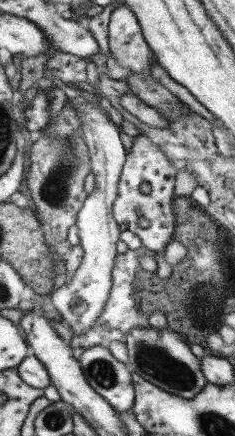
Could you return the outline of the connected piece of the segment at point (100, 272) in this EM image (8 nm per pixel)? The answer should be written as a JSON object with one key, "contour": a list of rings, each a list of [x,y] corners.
{"contour":[[[82,93],[80,97],[72,99],[74,109],[80,115],[80,123],[82,123],[82,139],[88,147],[88,155],[90,155],[90,173],[94,175],[94,189],[92,193],[84,199],[84,205],[80,209],[80,213],[76,215],[76,229],[78,229],[78,239],[80,239],[80,247],[84,251],[80,267],[76,269],[74,277],[62,285],[60,289],[52,291],[52,303],[56,303],[56,309],[62,317],[62,321],[70,327],[74,337],[86,335],[86,331],[96,323],[98,315],[104,309],[104,303],[108,299],[110,287],[112,287],[112,265],[114,265],[114,257],[116,257],[116,243],[120,241],[118,237],[118,225],[112,219],[112,203],[116,201],[118,195],[118,179],[120,179],[120,171],[124,165],[124,155],[126,151],[122,149],[122,143],[118,139],[120,129],[108,119],[108,115],[100,109],[98,101],[94,97],[88,99],[86,93]]]}

